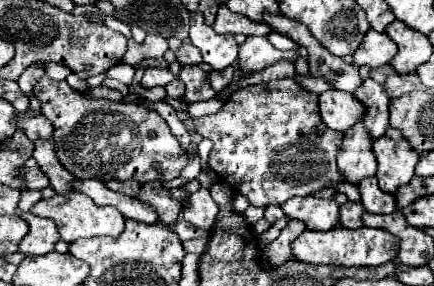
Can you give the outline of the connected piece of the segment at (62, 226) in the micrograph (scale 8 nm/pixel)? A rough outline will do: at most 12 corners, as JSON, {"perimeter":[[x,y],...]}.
{"perimeter":[[78,192],[30,208],[52,218],[64,242],[120,236],[124,218]]}

